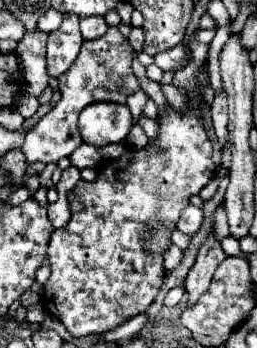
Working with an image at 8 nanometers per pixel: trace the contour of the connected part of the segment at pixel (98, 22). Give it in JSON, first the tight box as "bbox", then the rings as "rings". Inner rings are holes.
{"bbox":[81,17,109,41],"rings":[[[85,17],[85,19],[81,19],[81,33],[83,33],[85,41],[103,37],[107,29],[109,27],[107,27],[107,23],[105,23],[103,17]]]}

